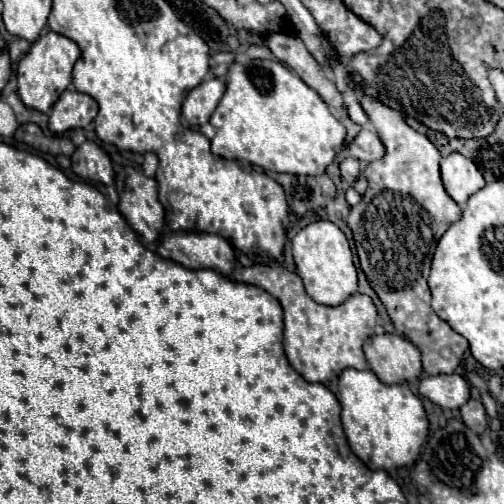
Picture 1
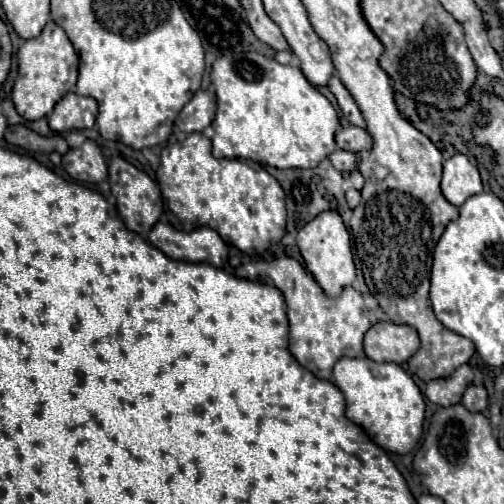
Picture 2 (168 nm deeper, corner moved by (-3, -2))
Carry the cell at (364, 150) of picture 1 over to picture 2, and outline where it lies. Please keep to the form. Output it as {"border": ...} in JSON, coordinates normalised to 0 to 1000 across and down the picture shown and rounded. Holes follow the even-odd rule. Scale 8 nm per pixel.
{"border":[[[708,250],[673,254],[665,262],[665,282],[677,298],[692,298],[692,302],[708,302],[708,306],[728,302],[736,294],[736,270],[728,270],[728,262]]]}

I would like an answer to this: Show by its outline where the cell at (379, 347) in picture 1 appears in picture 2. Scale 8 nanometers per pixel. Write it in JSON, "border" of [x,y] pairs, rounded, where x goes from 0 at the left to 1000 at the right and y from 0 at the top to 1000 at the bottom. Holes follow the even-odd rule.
{"border":[[[744,639],[724,659],[724,702],[752,718],[808,718],[831,690],[831,667],[823,651],[808,643]]]}

